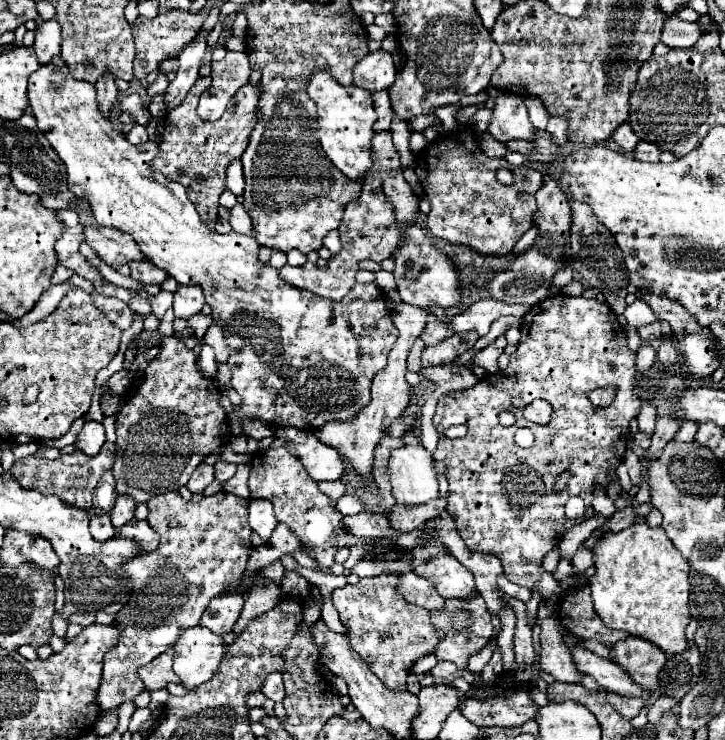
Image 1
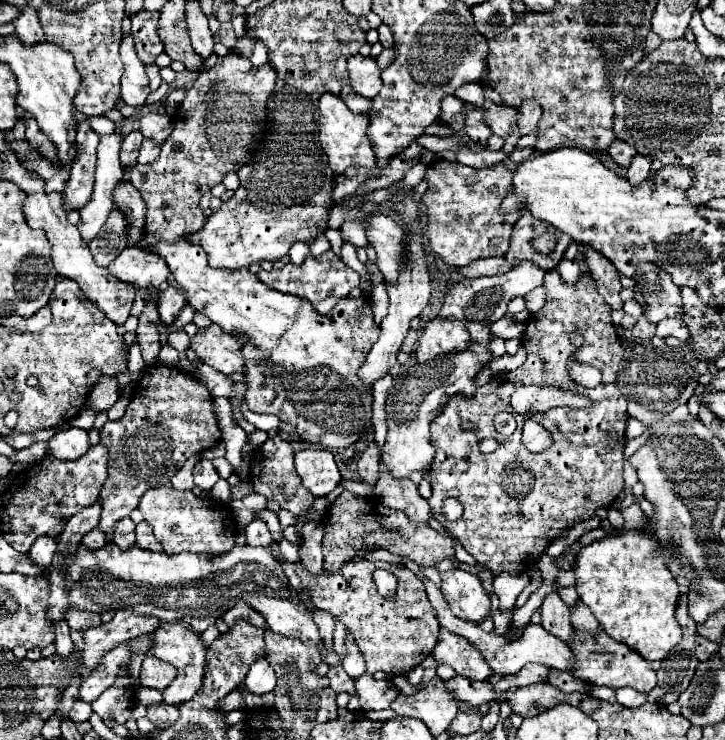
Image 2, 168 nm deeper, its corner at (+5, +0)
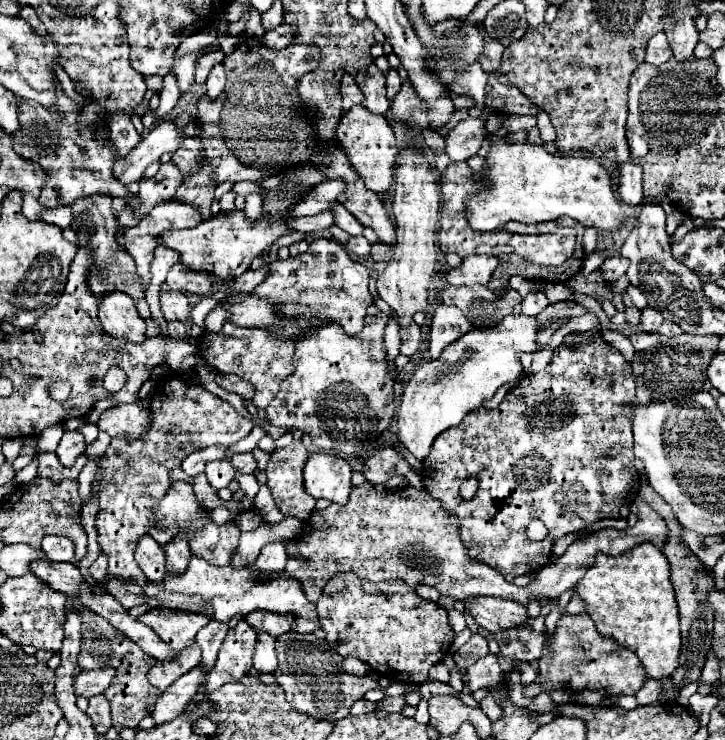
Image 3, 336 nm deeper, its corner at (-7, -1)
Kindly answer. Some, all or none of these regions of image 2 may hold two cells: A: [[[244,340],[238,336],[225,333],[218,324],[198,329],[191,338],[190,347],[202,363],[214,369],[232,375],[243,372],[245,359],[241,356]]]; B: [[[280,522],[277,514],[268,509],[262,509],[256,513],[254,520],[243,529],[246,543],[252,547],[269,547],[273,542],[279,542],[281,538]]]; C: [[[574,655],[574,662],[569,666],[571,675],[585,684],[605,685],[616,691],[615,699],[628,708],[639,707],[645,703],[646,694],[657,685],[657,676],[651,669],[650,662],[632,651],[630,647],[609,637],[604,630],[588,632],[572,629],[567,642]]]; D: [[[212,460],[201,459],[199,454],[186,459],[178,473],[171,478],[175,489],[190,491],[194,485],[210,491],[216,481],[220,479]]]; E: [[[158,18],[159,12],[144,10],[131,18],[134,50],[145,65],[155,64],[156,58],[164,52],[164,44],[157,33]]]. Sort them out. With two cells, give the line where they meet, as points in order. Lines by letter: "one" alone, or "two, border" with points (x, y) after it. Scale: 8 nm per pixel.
A: one
B: two, border (254, 520), (259, 519), (266, 525), (273, 541)
C: two, border (615, 690), (621, 687), (630, 687), (645, 694)
D: two, border (199, 458), (192, 469), (192, 479), (195, 484)
E: one

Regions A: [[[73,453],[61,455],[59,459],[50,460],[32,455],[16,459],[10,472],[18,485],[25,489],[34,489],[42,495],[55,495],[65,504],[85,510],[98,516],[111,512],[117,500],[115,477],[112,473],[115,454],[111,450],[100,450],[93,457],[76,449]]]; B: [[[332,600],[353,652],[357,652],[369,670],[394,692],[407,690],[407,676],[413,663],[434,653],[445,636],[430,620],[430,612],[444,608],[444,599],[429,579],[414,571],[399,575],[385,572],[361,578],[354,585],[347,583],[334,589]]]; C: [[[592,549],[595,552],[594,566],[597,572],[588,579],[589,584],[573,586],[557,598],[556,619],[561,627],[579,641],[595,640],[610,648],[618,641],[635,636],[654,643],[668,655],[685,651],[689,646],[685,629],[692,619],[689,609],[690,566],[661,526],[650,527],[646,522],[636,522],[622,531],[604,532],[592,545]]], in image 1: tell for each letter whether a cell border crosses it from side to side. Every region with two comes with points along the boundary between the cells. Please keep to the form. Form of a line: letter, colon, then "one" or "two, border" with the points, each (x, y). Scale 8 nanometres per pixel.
A: two, border (110, 469), (99, 478), (92, 491), (90, 511)
B: two, border (397, 574), (396, 590), (408, 602), (417, 604), (430, 611)
C: two, border (588, 585), (591, 603), (596, 615), (607, 626), (623, 629), (630, 635)

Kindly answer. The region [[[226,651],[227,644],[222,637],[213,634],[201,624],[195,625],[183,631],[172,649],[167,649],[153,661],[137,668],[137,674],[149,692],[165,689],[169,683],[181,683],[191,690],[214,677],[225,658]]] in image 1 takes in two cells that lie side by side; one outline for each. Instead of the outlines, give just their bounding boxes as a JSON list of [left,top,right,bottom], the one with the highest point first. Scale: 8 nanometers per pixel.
[[172,624,227,690],[137,649,181,692]]

